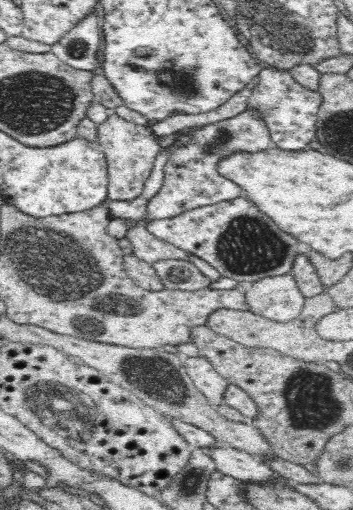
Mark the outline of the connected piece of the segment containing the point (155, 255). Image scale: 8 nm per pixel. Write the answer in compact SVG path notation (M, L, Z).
M134 220L130 227L126 227L124 237L132 244L133 254L146 263L153 264L166 259L189 261L188 254L183 249L152 235L144 222Z

